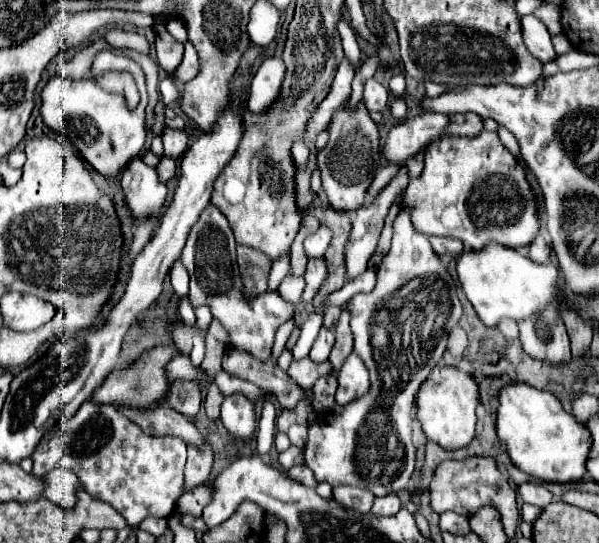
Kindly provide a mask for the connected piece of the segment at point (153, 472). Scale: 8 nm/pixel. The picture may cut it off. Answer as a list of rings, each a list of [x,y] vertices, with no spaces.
[[[81,405],[79,411],[59,421],[53,431],[47,431],[33,451],[33,475],[41,477],[55,467],[65,467],[73,471],[87,493],[95,499],[109,503],[117,513],[121,513],[127,525],[137,527],[145,517],[169,517],[175,511],[177,499],[183,495],[183,469],[185,469],[185,443],[177,437],[149,437],[145,435],[133,421],[129,421],[121,411],[113,409],[111,405]]]

